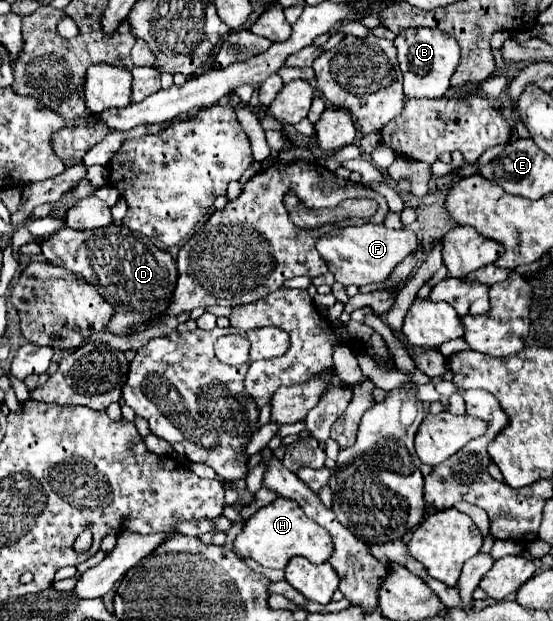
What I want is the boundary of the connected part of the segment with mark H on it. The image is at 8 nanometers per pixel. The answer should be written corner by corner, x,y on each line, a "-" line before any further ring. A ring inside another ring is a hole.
278,497
270,505
258,509
234,539
234,551
240,557
252,559
268,569
284,569
294,555
302,555
312,563
324,563
332,555
332,541
324,527
308,519
300,505
290,499

